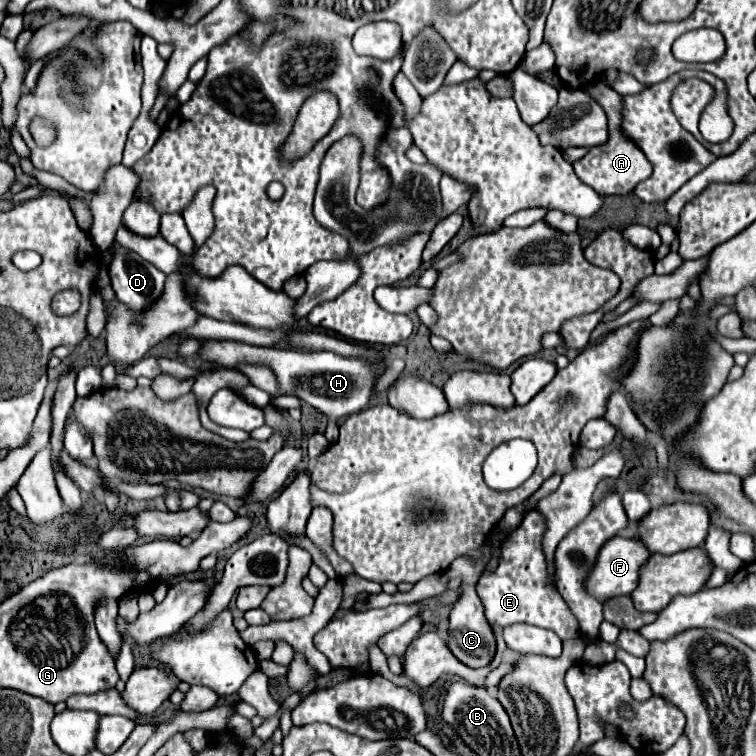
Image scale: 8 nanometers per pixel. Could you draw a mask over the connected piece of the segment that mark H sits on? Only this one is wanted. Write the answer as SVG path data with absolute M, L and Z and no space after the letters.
M202 341L200 355L206 363L220 367L236 367L240 361L244 363L264 363L268 365L280 383L280 395L296 395L314 409L328 415L326 439L330 443L336 441L336 421L340 417L362 411L372 397L372 385L378 377L378 369L362 359L338 357L334 353L304 353L296 349L272 349L272 347L256 347L240 341Z

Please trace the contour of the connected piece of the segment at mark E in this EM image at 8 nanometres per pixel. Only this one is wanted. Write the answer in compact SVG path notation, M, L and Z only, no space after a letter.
M538 509L528 511L522 525L504 539L504 545L500 545L498 567L494 571L484 571L476 585L476 591L484 603L486 619L492 625L506 627L512 623L530 623L554 631L560 639L572 639L580 635L578 621L550 581L546 567L548 563L542 549L544 533L546 519L542 513L538 513Z

